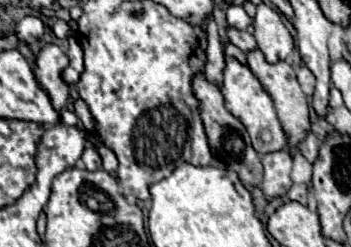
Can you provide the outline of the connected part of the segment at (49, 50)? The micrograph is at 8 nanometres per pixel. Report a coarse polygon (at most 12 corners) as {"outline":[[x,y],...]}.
{"outline":[[56,44],[40,48],[32,66],[56,110],[68,100],[62,78],[68,56]]}

